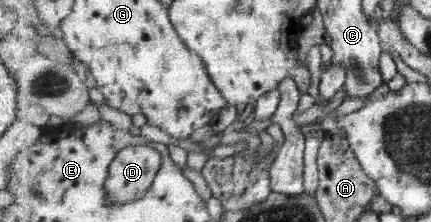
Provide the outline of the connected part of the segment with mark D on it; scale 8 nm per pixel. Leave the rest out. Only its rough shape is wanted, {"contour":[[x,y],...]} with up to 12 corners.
{"contour":[[137,145],[111,163],[107,194],[125,204],[143,198],[162,153]]}

